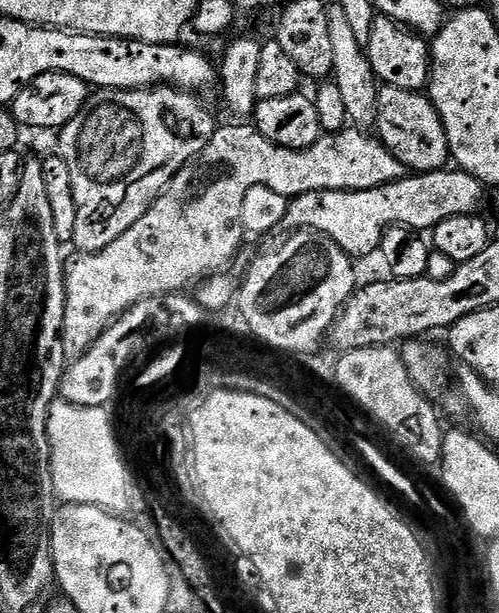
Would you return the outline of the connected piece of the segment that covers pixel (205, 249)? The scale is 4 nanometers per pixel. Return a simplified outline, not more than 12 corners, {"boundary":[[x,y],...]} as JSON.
{"boundary":[[218,125],[153,206],[65,267],[65,357],[241,246],[262,186],[370,190],[405,166],[361,128],[306,150]]}

